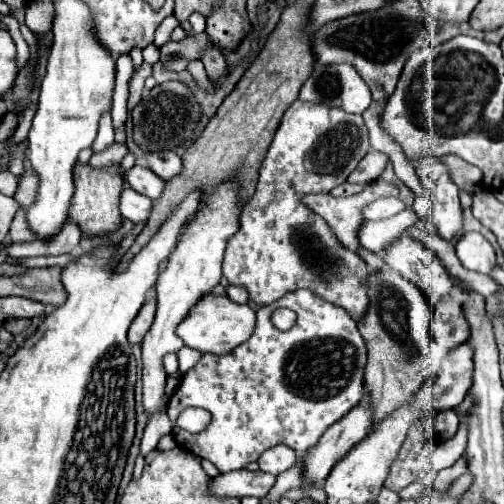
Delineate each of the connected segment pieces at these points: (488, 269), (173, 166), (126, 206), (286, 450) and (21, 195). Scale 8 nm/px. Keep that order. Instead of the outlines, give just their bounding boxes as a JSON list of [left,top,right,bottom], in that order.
[[457,233,497,275],[147,151,183,181],[121,189,153,223],[259,445,297,475],[13,167,39,211]]

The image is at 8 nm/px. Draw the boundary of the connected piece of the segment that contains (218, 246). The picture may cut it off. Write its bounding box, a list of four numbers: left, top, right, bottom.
[141,181,239,419]

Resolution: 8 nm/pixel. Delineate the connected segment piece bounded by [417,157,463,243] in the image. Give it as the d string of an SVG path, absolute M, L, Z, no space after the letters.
M423 157L417 165L423 187L431 193L433 223L443 241L455 243L463 235L463 209L459 205L459 189L451 183L447 169L437 157Z

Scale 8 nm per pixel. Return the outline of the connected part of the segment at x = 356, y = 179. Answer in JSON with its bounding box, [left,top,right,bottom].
[347,151,389,183]

